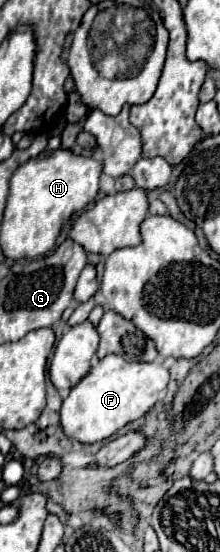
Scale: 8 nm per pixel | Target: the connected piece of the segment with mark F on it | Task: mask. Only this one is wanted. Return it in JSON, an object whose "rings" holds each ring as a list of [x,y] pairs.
{"rings":[[[107,355],[93,363],[89,373],[69,391],[69,397],[63,399],[59,423],[67,437],[77,439],[79,443],[97,443],[109,439],[127,423],[143,417],[159,399],[159,393],[169,383],[169,371],[153,363],[135,363],[125,361],[119,355]]]}

